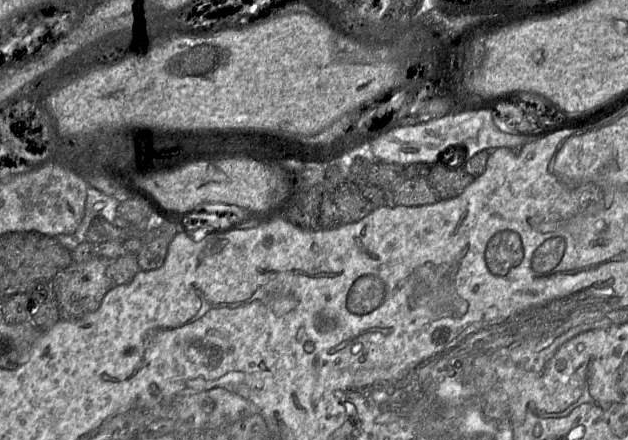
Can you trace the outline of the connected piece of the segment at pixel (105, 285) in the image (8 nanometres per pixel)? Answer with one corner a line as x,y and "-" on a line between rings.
95,258
87,262
72,263
52,279
52,288
59,306
60,319
76,320
96,311
105,295
115,286
107,276
110,261

